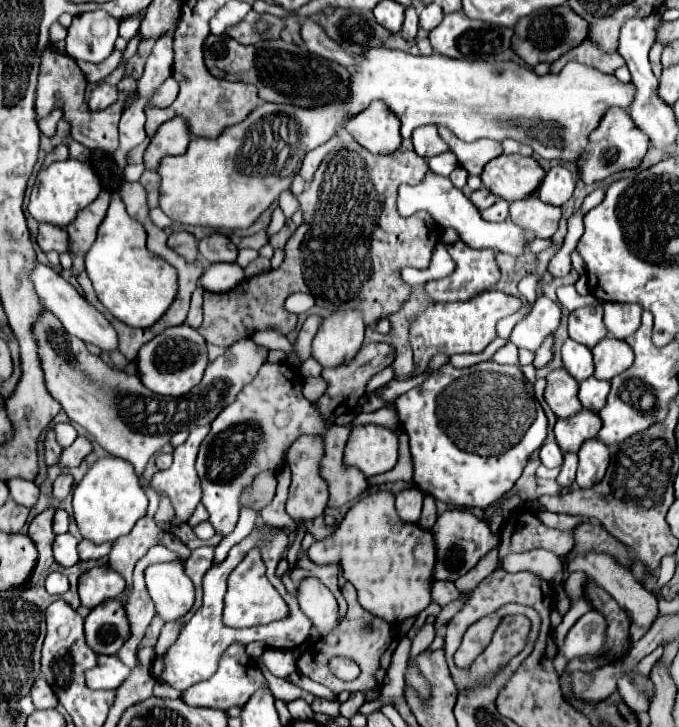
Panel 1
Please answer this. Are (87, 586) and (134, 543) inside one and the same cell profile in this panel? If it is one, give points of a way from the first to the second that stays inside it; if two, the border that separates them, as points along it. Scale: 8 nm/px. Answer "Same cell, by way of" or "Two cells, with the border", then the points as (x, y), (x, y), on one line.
Two cells, with the border (108, 564), (109, 567), (114, 569), (114, 571), (117, 571), (126, 580), (126, 588), (125, 591), (121, 594), (120, 599)

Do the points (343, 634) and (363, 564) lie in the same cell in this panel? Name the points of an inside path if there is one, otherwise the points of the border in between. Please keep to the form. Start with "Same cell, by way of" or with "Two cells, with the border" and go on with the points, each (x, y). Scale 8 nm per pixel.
Two cells, with the border (344, 582), (350, 582), (354, 585), (358, 601), (364, 609), (367, 609), (372, 615), (376, 615), (376, 617), (384, 618), (386, 621), (398, 625)

